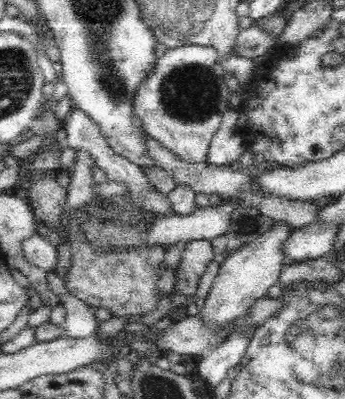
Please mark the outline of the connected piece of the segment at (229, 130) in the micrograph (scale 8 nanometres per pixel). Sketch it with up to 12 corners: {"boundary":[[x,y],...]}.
{"boundary":[[236,110],[222,116],[209,143],[208,161],[226,166],[244,154]]}

